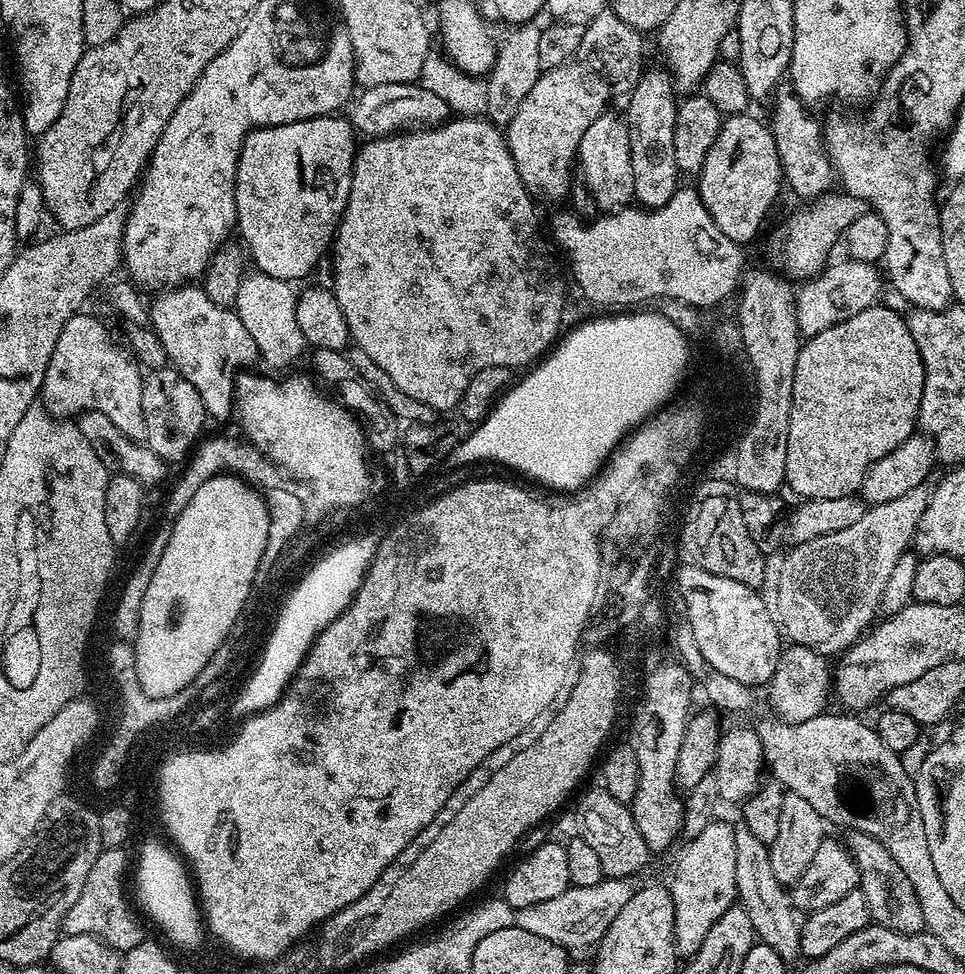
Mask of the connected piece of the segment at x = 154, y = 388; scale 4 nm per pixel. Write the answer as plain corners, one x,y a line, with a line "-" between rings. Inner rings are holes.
174,367
153,368
144,376
142,386
142,418
146,418
144,440
148,448
164,460
165,465
179,465
189,459
190,453
197,447
204,428
206,413
202,398
186,378

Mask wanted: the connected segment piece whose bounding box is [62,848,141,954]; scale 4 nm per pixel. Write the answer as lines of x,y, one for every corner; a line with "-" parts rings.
104,848
98,854
94,866
90,866
90,874
86,874
86,886
82,886
82,894
78,894
78,902
66,910
62,928
69,936
86,934
96,936
104,944
115,948
123,954
134,946
138,946
141,937
136,936
136,916
124,897
124,871
129,871
130,860
124,857
124,848

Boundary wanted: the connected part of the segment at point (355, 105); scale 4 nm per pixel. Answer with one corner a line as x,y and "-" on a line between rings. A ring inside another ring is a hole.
379,83
378,86
361,89
344,106
343,115
353,129
365,137
395,135
414,127
435,126
445,122
451,110
437,94
426,90
419,83

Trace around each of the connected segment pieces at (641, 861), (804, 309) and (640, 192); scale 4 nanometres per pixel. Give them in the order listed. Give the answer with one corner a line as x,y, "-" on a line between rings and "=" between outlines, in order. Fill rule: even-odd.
603,786
583,792
579,793
580,801
576,804
578,835
594,849
594,854
598,854
605,877
635,877
636,872
642,871
647,864
650,853
642,834
638,834
638,826
634,826
631,807
618,802
618,798
610,795
=
841,258
837,264
829,263
823,270
817,272
811,279
805,279
795,289
796,293
796,321
800,327
801,337
807,338
822,334
822,330
830,330
838,322
846,322
846,318
854,318
854,314
862,314
862,310
873,307
880,296
880,280
882,284
882,272
876,264
867,264
=
663,67
650,68
641,75
632,95
626,100
630,166
634,166
634,200
645,209
658,208
668,202
682,179
681,170
674,162
674,122
678,92
672,77

